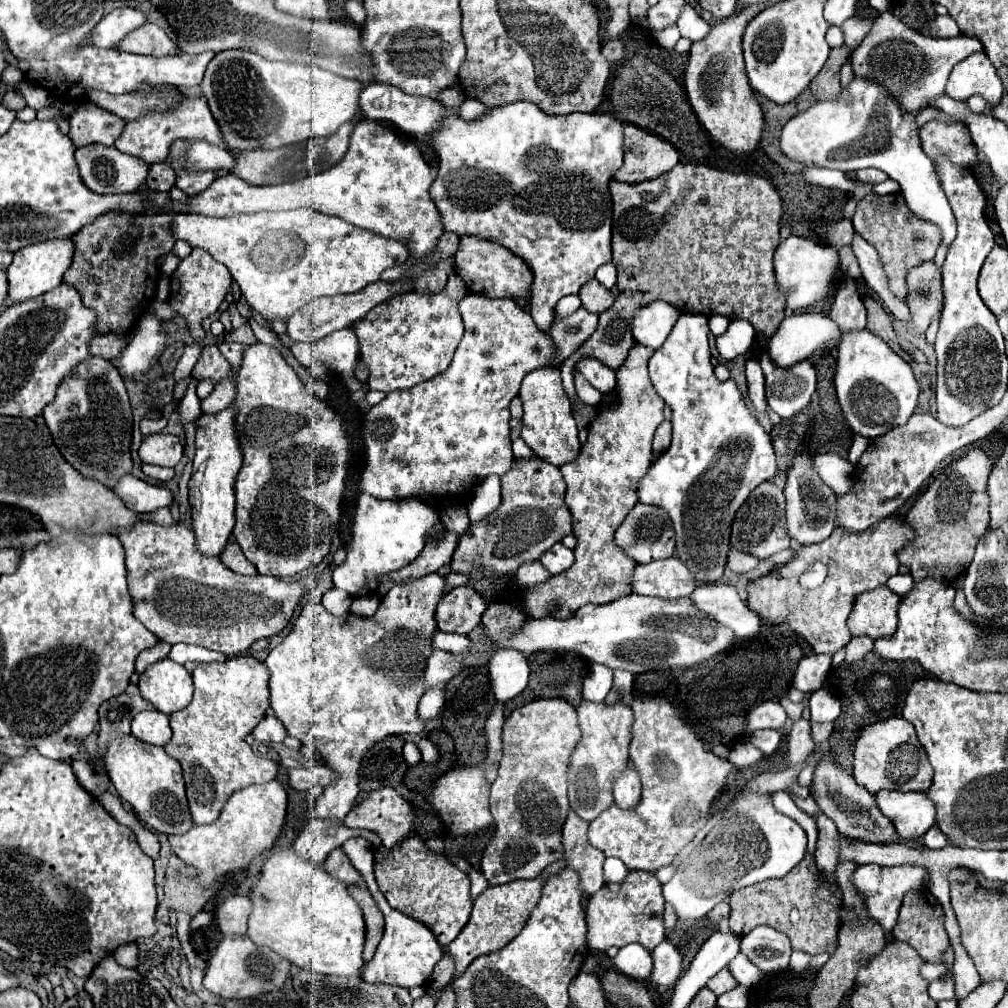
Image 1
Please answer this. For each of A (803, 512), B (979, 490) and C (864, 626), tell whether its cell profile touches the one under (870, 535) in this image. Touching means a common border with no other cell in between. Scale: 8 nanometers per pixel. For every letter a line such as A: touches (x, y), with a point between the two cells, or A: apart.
A: touches (816, 542)
B: touches (907, 543)
C: touches (852, 606)

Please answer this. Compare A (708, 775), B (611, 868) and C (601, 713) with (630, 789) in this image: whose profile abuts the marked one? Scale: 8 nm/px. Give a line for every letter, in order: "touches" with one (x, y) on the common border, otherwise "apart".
A: touches (641, 791)
B: apart
C: touches (614, 784)

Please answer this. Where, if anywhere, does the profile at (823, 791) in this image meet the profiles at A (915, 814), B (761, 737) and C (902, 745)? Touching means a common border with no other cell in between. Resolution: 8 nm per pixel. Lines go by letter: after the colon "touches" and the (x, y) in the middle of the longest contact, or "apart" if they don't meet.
A: touches (886, 817)
B: apart
C: touches (861, 785)

